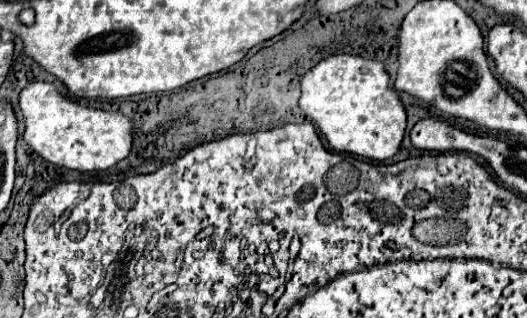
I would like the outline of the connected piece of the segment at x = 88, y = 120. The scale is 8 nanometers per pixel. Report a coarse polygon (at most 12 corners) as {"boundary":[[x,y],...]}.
{"boundary":[[49,82],[19,94],[23,140],[43,160],[107,170],[131,120],[67,100]]}

